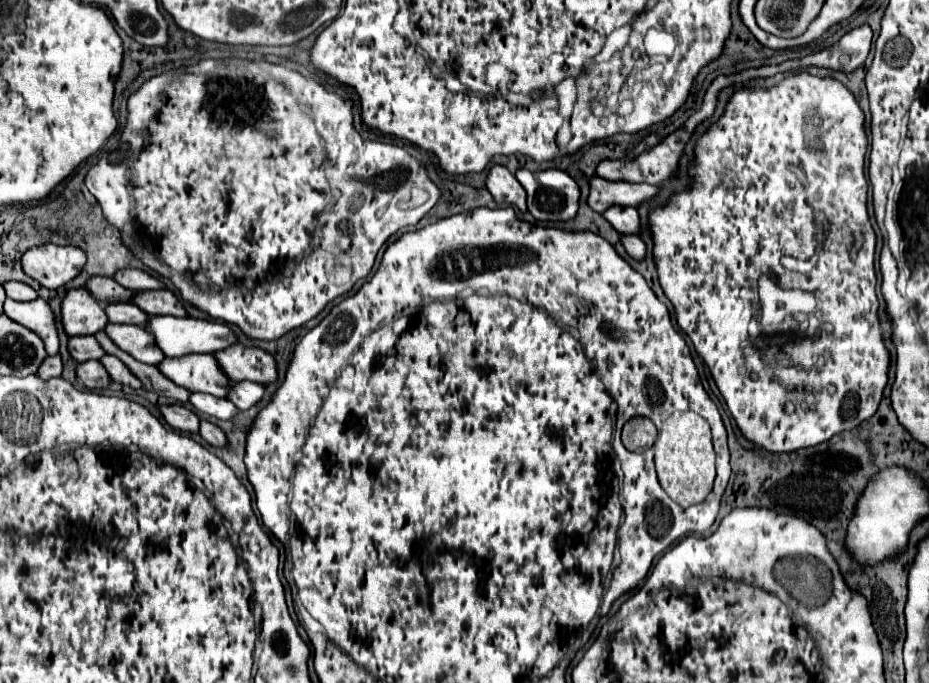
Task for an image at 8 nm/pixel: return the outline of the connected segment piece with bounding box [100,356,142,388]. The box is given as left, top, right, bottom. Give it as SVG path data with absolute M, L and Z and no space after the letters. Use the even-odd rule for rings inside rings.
M102 356L100 364L106 368L112 382L118 382L118 384L124 384L124 386L130 386L130 388L142 388L140 380L136 380L128 372L128 368L124 368L124 364L120 360L116 360L116 356Z

